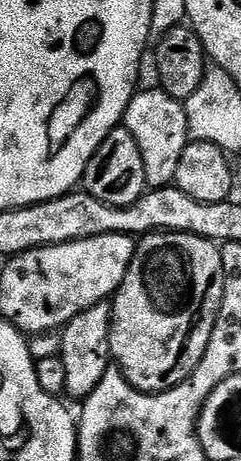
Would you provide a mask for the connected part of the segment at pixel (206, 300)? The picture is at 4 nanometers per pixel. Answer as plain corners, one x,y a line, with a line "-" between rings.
149,232
139,237
126,278
111,301
111,359
138,390
153,394
170,390
192,377
198,362
202,362
202,354
206,354
206,346
210,346
210,334
214,334
224,297
224,267
220,250
217,241
207,240
193,232

